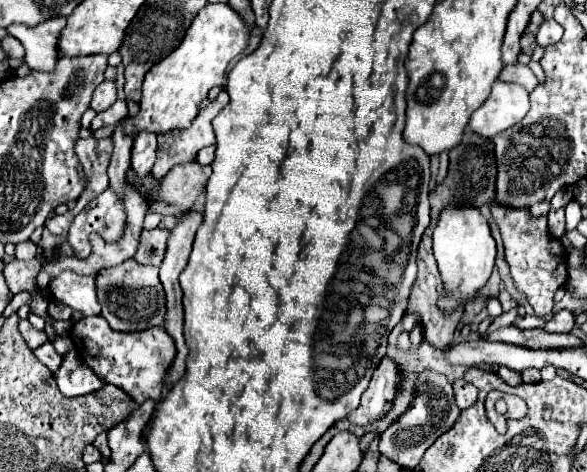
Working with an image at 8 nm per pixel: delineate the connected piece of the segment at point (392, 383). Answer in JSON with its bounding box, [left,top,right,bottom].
[347,355,401,427]

